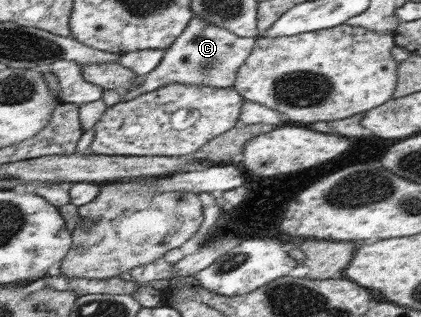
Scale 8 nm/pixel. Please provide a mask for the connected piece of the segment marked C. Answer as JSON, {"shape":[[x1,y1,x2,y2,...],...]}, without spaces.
{"shape":[[193,16,192,21,186,27,184,33,173,42,164,52,160,63,144,77,140,86,122,96,122,102,141,97,144,93,150,93,172,85,184,83,184,85,208,85,208,87,233,87,236,81,239,67,252,53,256,38,240,37,232,33,230,29,218,27,214,23,205,23,204,19]]}

